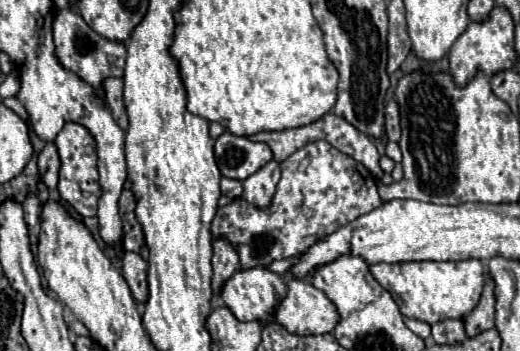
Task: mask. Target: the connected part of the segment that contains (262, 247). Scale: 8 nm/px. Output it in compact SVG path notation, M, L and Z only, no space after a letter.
M315 141L281 163L281 181L273 203L267 209L251 207L239 197L229 205L219 207L211 223L211 233L213 241L225 239L237 249L241 269L267 267L273 261L303 253L317 239L381 205L383 199L379 197L377 183L361 163L327 141Z

